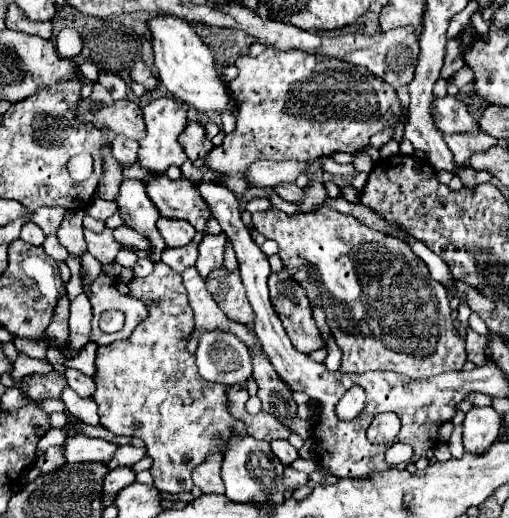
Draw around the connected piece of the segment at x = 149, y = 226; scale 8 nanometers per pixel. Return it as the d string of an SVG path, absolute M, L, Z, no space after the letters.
M123 180L119 196L117 196L117 204L123 212L125 224L149 238L149 242L153 246L151 258L153 258L153 262L157 262L165 248L165 242L155 226L155 222L159 218L159 210L155 208L155 204L151 204L151 200L145 192L145 184L141 180Z

